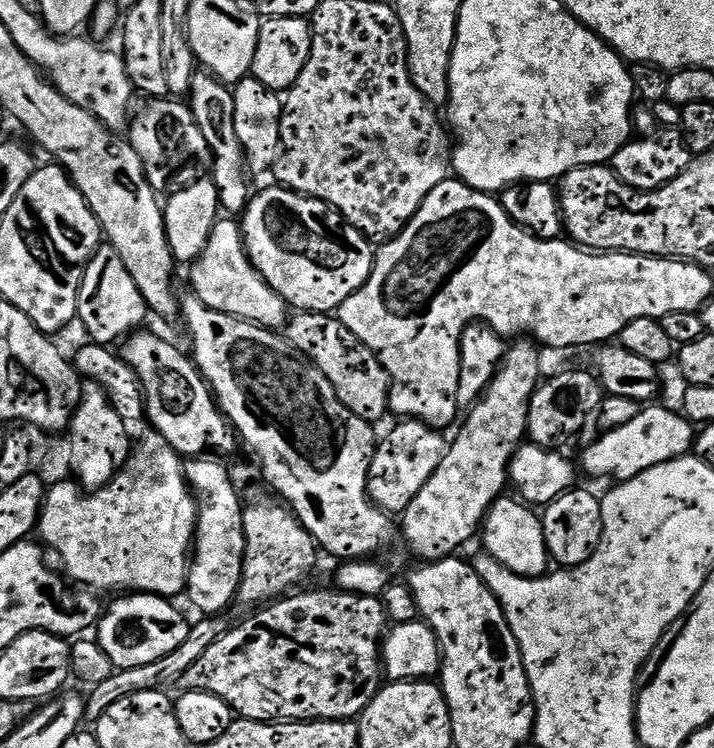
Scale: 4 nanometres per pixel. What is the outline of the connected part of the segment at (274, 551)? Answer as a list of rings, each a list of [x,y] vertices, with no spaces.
[[[264,492],[254,493],[249,500],[247,497],[244,504],[244,573],[236,591],[239,603],[255,606],[291,593],[297,587],[295,584],[315,566],[318,553],[316,539],[301,526],[292,509],[275,495]]]

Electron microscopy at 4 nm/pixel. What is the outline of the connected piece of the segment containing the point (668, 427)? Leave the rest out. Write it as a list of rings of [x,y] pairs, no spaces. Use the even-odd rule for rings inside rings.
[[[656,406],[641,407],[640,413],[626,426],[618,426],[614,430],[597,435],[596,440],[584,452],[584,468],[592,476],[613,476],[613,481],[623,482],[650,470],[654,466],[662,466],[662,462],[677,460],[689,455],[694,448],[694,425],[691,420],[679,411],[671,412],[668,408],[652,408]]]

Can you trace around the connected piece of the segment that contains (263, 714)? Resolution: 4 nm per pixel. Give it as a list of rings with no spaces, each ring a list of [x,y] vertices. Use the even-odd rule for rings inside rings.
[[[297,591],[285,595],[261,607],[257,616],[242,621],[237,628],[229,627],[218,642],[214,642],[214,646],[210,646],[210,650],[206,650],[206,654],[186,670],[182,677],[183,687],[222,698],[237,717],[245,720],[267,724],[356,720],[382,687],[382,641],[390,619],[383,599],[331,591]]]

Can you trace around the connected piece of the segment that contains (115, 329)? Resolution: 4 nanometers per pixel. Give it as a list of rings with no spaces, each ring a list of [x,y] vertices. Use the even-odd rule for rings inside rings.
[[[102,246],[92,256],[86,266],[82,286],[78,294],[78,310],[76,311],[79,323],[88,327],[93,341],[105,346],[115,345],[132,335],[141,327],[144,319],[150,316],[148,304],[142,298],[138,286],[134,286],[134,278],[126,270],[126,262],[110,246]]]

